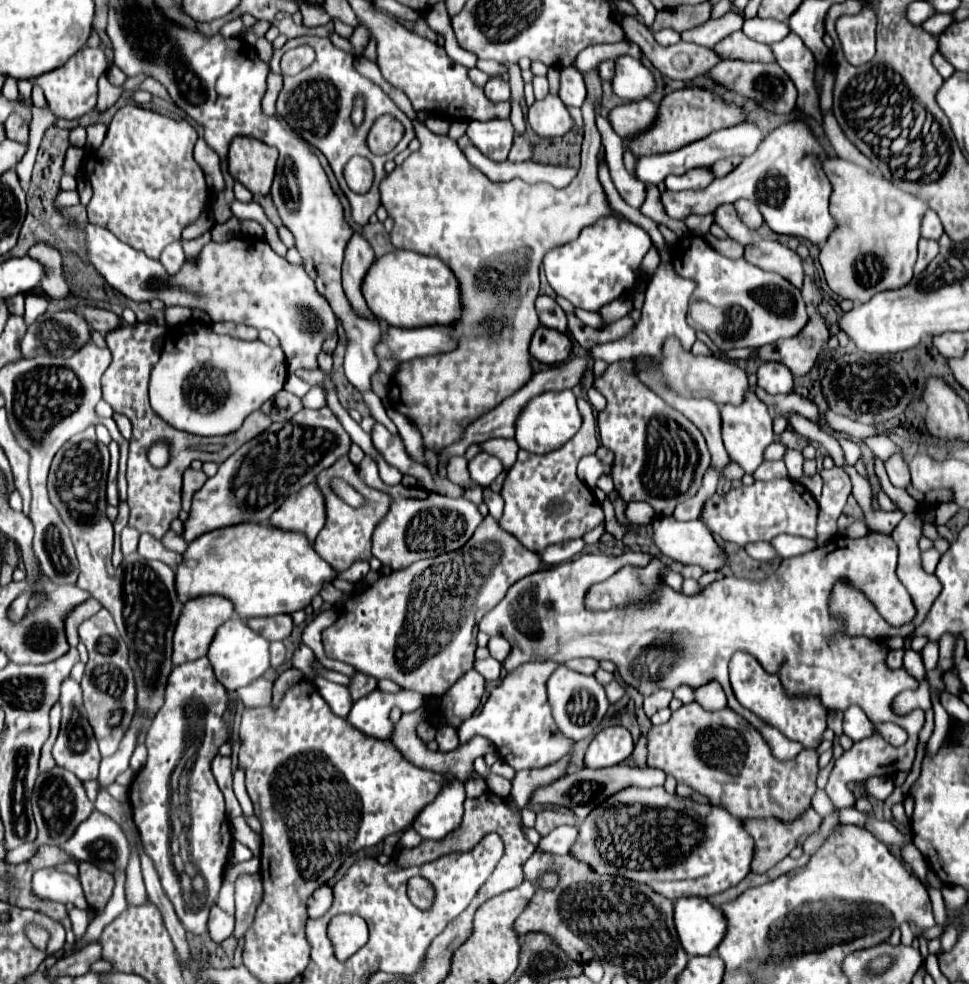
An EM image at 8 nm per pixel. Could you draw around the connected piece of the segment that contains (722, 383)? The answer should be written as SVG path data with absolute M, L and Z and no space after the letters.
M666 339L664 343L664 359L660 361L660 369L664 371L664 377L668 381L668 385L678 391L680 395L688 395L688 397L708 397L712 401L716 401L718 405L730 403L730 405L742 405L746 399L746 393L750 391L748 385L748 375L742 367L738 367L736 363L724 361L720 357L704 357L698 355L694 357L690 351L684 351L680 347L680 343L676 339Z

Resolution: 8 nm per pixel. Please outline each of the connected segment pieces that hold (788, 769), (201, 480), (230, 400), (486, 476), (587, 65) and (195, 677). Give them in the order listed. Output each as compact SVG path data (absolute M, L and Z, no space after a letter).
M698 703L682 705L672 713L670 721L664 725L650 725L646 733L646 749L648 767L662 769L676 777L678 783L686 783L700 795L708 797L712 805L720 805L728 809L732 815L738 815L742 821L752 817L778 817L790 821L798 817L808 805L816 791L816 775L818 775L818 755L816 751L802 749L798 757L788 763L776 761L770 753L770 747L762 739L762 735L750 727L746 719L736 715L730 709L722 711L706 711Z
M186 469L184 471L184 489L182 489L182 507L186 513L190 513L192 509L192 495L206 483L206 475L204 471L194 471L194 469Z
M190 319L170 327L160 361L150 377L150 405L172 427L216 437L236 431L242 421L276 395L288 377L284 351L272 349L262 341L240 341L230 335L212 333L206 323Z
M486 451L478 453L470 463L468 463L468 471L470 477L476 485L484 485L490 487L490 483L500 475L502 471L502 461Z
M624 39L624 41L612 43L612 45L604 43L604 45L600 45L600 47L594 45L594 47L584 49L584 51L578 55L578 59L572 63L572 67L574 67L576 71L584 73L584 71L588 71L588 69L596 69L596 65L602 63L602 61L606 61L606 59L616 59L616 57L620 57L620 55L632 55L632 57L636 57L636 59L642 59L640 47L638 47L636 43L630 43L628 39Z
M208 657L174 667L166 685L166 701L146 731L148 761L130 787L132 815L142 837L144 853L152 859L164 893L172 901L178 919L192 935L204 935L208 931L208 913L212 903L218 899L224 867L232 847L232 833L228 827L230 823L224 813L224 795L218 791L216 779L210 771L210 761L216 757L218 747L228 739L228 727L222 723L226 707L226 689L222 683L218 683Z

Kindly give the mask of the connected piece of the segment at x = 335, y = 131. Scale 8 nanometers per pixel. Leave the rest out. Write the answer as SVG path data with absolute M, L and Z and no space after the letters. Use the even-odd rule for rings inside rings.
M308 37L308 44L312 45L315 49L316 61L304 69L302 73L290 77L290 75L284 75L284 87L280 91L280 97L278 97L278 103L276 103L276 109L278 109L278 115L282 119L286 119L286 123L298 133L302 135L302 139L306 139L310 145L314 145L316 149L320 149L338 183L340 183L340 189L344 191L344 195L348 197L350 201L350 209L352 209L352 219L354 223L358 225L366 225L370 215L376 211L376 207L380 205L380 195L378 195L378 183L382 181L382 177L386 175L384 171L384 163L394 159L400 151L404 151L408 147L408 143L414 139L414 129L412 129L412 123L410 119L400 111L400 107L376 85L372 83L370 79L362 77L354 67L354 56L336 48L327 38L315 37L315 41L312 41ZM362 97L366 101L366 119L360 127L352 127L350 123L350 113L352 113L352 107L354 107L354 101ZM382 115L390 115L394 119L398 119L402 125L404 125L404 137L402 141L396 145L396 149L388 155L374 155L368 151L368 145L366 145L366 137L368 137L368 131L370 127L374 125L374 121ZM354 155L360 155L360 157L366 157L372 165L374 165L374 185L368 193L360 195L360 193L354 193L354 191L348 191L348 185L342 177L342 171L344 171L344 165L348 163L350 157Z

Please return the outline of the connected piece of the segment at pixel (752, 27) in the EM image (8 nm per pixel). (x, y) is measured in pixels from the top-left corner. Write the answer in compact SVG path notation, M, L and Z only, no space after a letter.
M760 17L746 19L742 31L750 39L754 39L758 43L764 43L764 45L778 43L778 41L782 41L790 33L786 23L780 23L780 21L774 21L774 19L760 19Z

